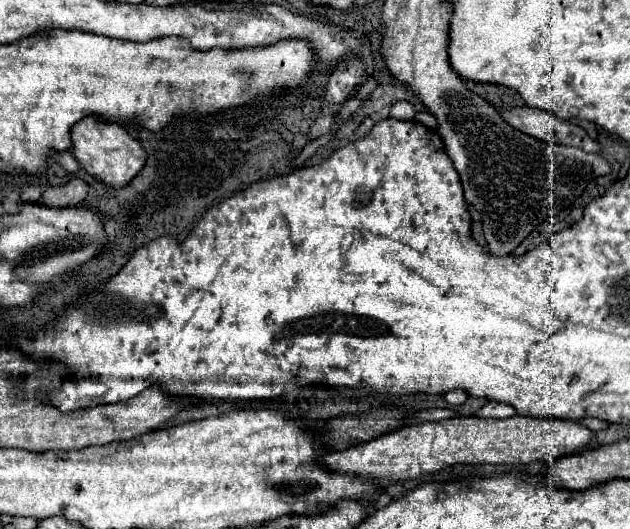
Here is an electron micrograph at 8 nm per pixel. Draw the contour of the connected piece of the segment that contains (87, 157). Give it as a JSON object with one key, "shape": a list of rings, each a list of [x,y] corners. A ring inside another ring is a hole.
{"shape":[[[88,116],[72,128],[72,142],[72,154],[82,164],[82,168],[110,188],[126,186],[146,164],[144,148],[128,134],[124,126],[102,122],[96,116]]]}

